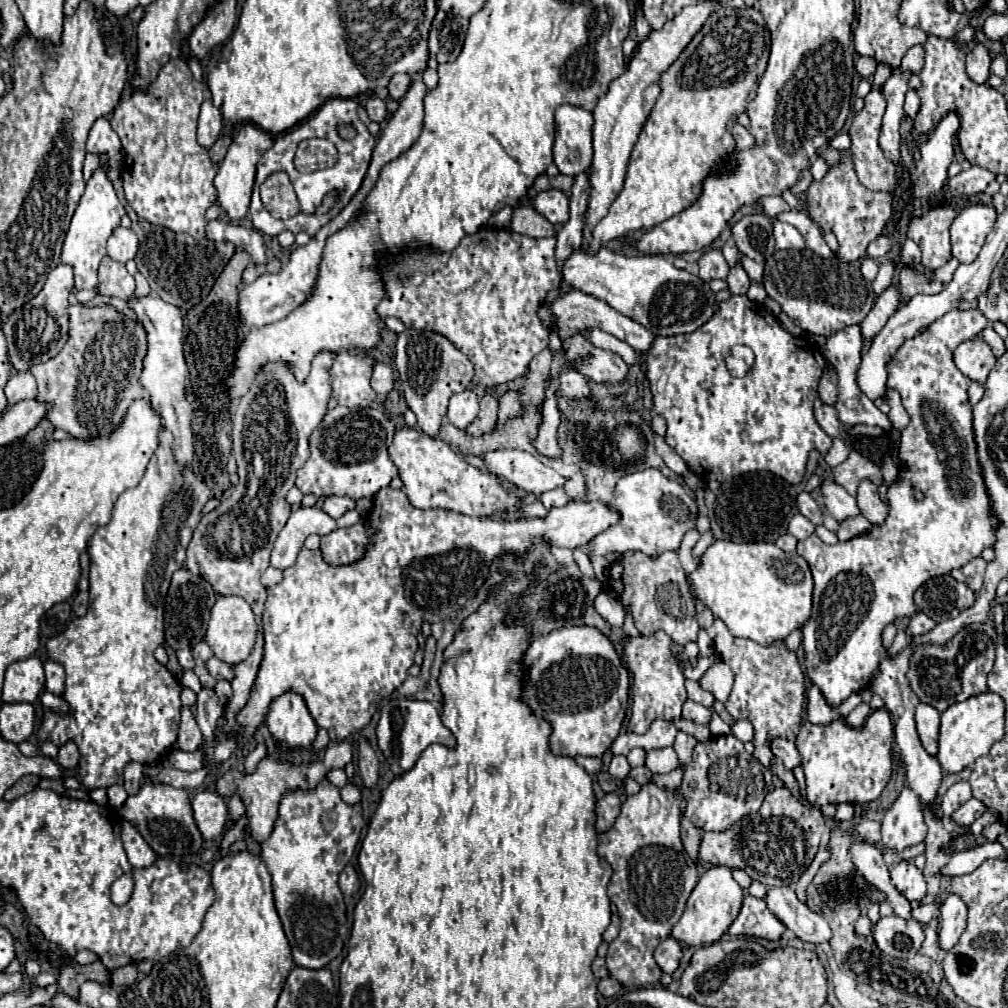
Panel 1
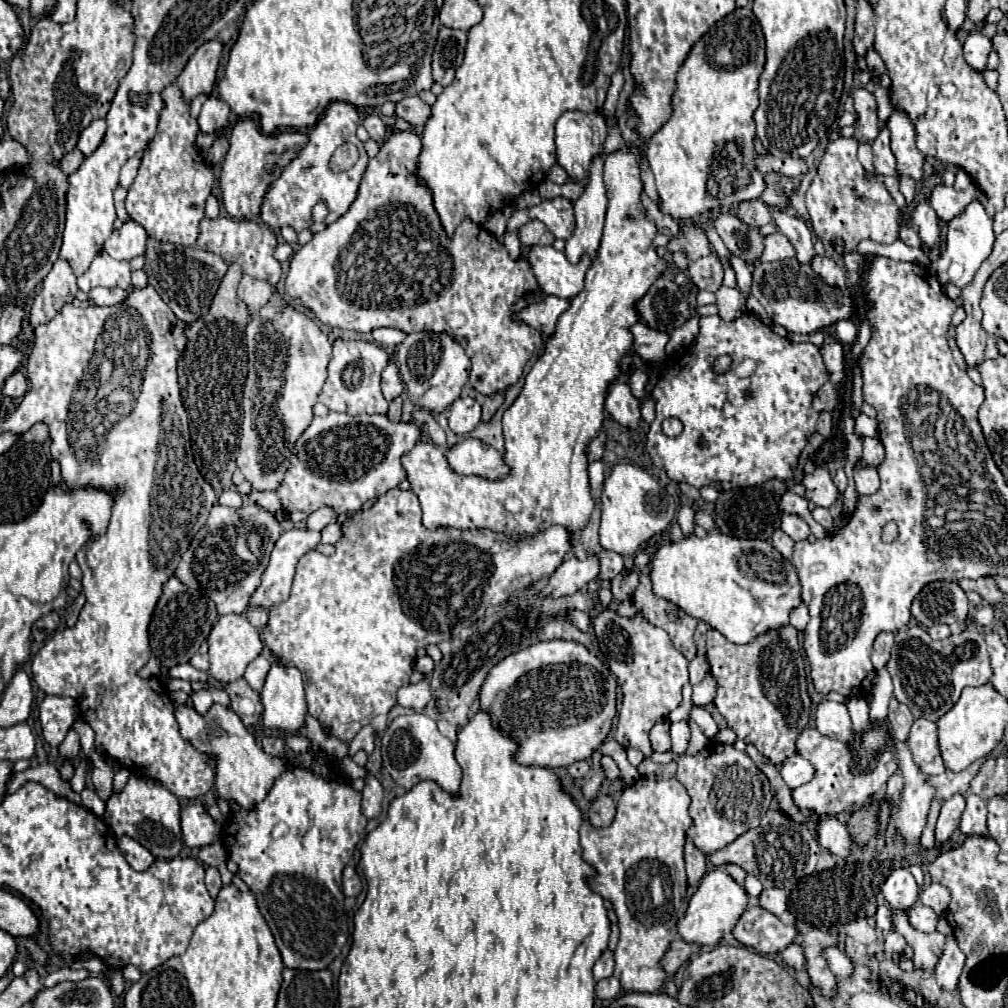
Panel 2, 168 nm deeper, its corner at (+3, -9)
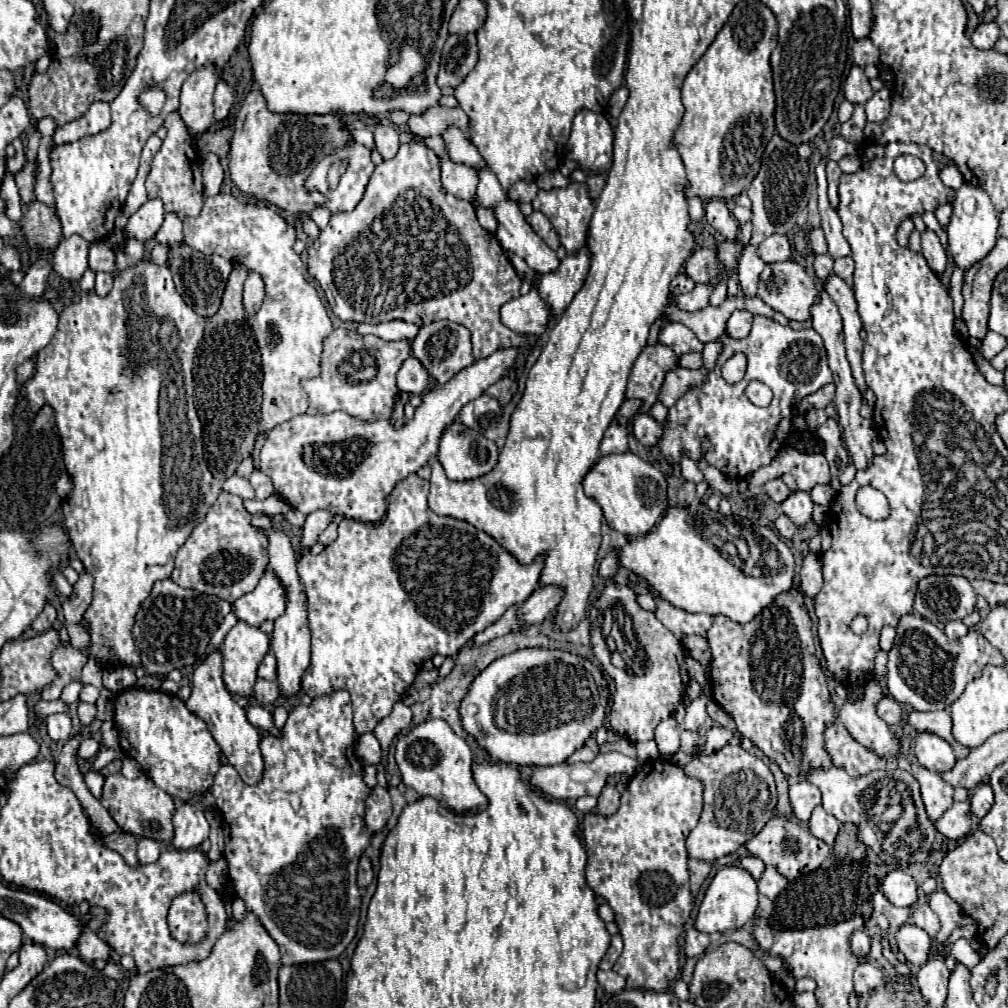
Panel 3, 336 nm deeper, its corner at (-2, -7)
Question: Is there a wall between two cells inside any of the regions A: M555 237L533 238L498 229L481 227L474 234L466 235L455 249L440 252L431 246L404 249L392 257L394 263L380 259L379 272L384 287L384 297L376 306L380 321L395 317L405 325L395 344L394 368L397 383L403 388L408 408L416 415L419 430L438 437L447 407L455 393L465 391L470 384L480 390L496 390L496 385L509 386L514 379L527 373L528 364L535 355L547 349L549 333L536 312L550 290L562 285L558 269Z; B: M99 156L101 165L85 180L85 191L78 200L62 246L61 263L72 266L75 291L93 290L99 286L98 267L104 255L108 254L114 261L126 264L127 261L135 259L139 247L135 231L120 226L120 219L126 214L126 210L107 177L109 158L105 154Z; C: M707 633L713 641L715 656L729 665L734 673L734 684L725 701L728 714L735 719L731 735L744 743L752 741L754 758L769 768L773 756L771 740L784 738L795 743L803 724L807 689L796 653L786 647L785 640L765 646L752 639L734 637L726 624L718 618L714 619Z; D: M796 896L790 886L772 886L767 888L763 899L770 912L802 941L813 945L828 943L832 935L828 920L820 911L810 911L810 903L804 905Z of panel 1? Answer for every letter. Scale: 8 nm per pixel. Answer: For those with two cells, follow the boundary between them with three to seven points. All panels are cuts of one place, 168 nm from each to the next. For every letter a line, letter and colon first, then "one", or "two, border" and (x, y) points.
A: two, border (405, 328), (427, 329), (443, 334), (473, 364), (474, 372), (471, 382)
B: two, border (119, 226), (107, 239), (105, 247), (107, 253)
C: two, border (735, 721), (745, 719), (752, 725), (753, 741)
D: one

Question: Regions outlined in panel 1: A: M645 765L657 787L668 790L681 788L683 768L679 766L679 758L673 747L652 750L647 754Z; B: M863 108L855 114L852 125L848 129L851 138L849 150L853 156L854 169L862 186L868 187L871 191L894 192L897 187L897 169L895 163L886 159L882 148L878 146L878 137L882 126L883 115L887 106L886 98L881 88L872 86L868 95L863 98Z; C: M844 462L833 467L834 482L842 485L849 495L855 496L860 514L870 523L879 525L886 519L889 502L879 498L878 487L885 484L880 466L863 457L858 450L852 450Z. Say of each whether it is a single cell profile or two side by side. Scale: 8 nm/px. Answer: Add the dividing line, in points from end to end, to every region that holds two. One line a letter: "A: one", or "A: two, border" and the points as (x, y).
A: two, border (679, 766), (668, 772), (655, 772), (652, 774)
B: one
C: two, border (878, 486), (869, 478), (864, 478), (858, 484), (855, 496)

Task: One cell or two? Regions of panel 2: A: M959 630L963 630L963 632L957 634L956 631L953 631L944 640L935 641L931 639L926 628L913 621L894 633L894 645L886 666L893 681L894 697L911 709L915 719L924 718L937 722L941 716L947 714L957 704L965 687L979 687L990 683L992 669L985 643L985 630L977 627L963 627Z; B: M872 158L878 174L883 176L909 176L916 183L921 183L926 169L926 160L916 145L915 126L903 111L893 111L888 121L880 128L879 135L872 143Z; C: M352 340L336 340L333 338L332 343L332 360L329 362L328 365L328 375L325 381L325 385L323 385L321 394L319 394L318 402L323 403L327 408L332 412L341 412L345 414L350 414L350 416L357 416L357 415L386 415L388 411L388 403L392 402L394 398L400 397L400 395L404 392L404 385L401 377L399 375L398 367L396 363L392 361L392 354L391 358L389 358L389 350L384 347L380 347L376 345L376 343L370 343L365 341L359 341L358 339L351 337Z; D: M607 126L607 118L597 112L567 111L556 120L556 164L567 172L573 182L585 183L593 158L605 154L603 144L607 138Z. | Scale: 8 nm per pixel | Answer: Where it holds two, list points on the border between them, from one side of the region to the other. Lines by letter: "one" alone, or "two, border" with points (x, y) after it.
A: one
B: two, border (886, 123), (889, 132), (889, 146), (896, 161), (898, 176)
C: two, border (392, 361), (382, 370), (379, 381), (380, 391), (387, 403)
D: one

